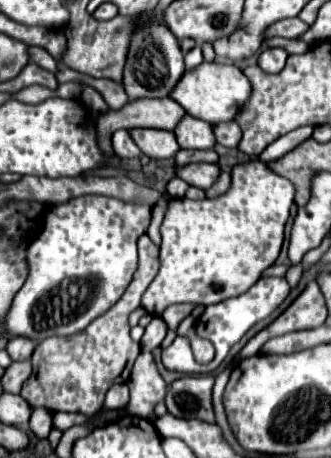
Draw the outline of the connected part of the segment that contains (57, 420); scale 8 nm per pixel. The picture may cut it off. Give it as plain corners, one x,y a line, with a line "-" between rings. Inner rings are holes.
58,412
58,414
52,414
52,428
60,430
60,432
66,432
68,428
72,428
76,424
84,424
88,420
90,418
86,418
82,414
62,414
62,412

